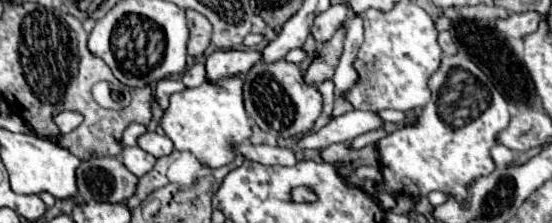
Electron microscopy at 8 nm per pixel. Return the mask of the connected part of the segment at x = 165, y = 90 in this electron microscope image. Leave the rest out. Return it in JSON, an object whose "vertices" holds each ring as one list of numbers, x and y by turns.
{"vertices":[[162,79,158,85,156,85,156,101,162,109,168,109,168,99,172,93,178,93,178,91,184,91,186,85,182,83,182,79]]}

